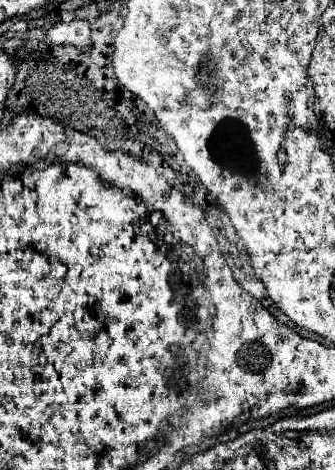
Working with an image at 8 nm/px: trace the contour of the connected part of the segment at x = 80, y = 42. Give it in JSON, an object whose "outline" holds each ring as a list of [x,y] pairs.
{"outline":[[[75,19],[71,23],[59,23],[59,25],[51,27],[45,35],[47,35],[47,43],[51,43],[51,45],[71,43],[79,49],[89,49],[89,45],[91,45],[91,37],[89,37],[91,29],[85,19]]]}

